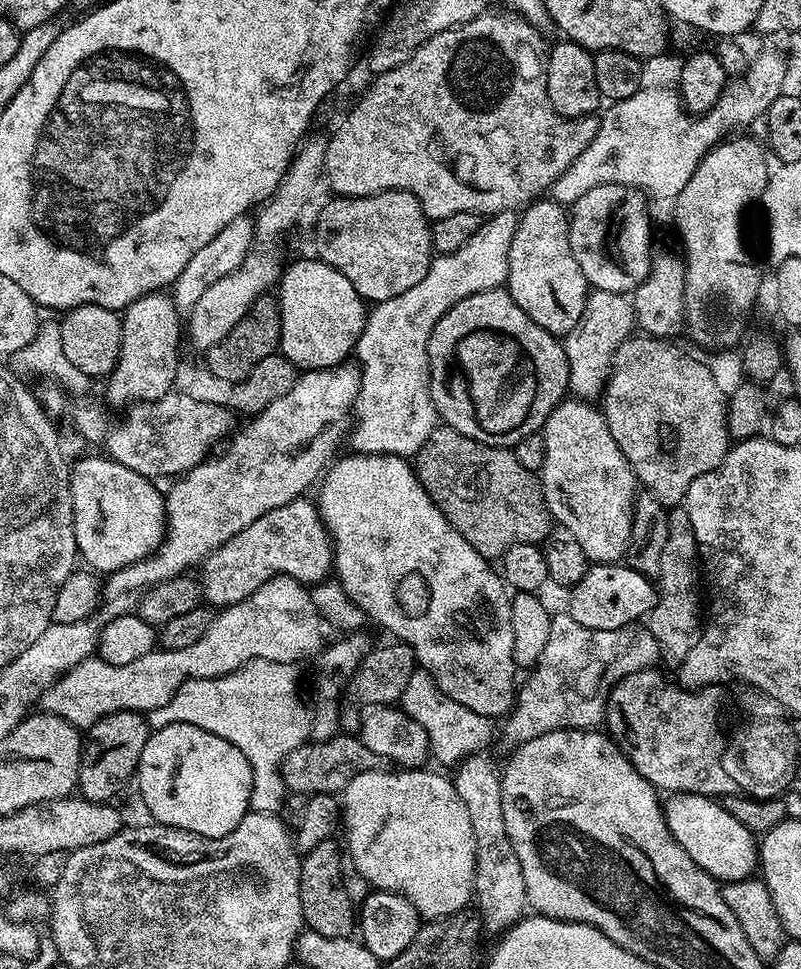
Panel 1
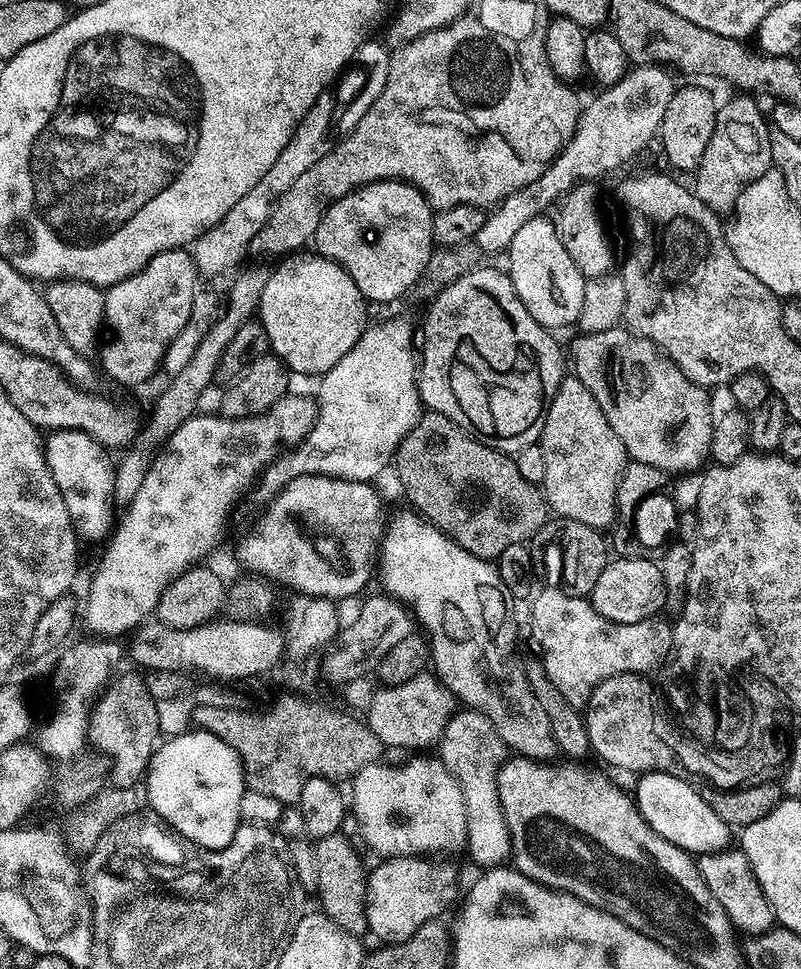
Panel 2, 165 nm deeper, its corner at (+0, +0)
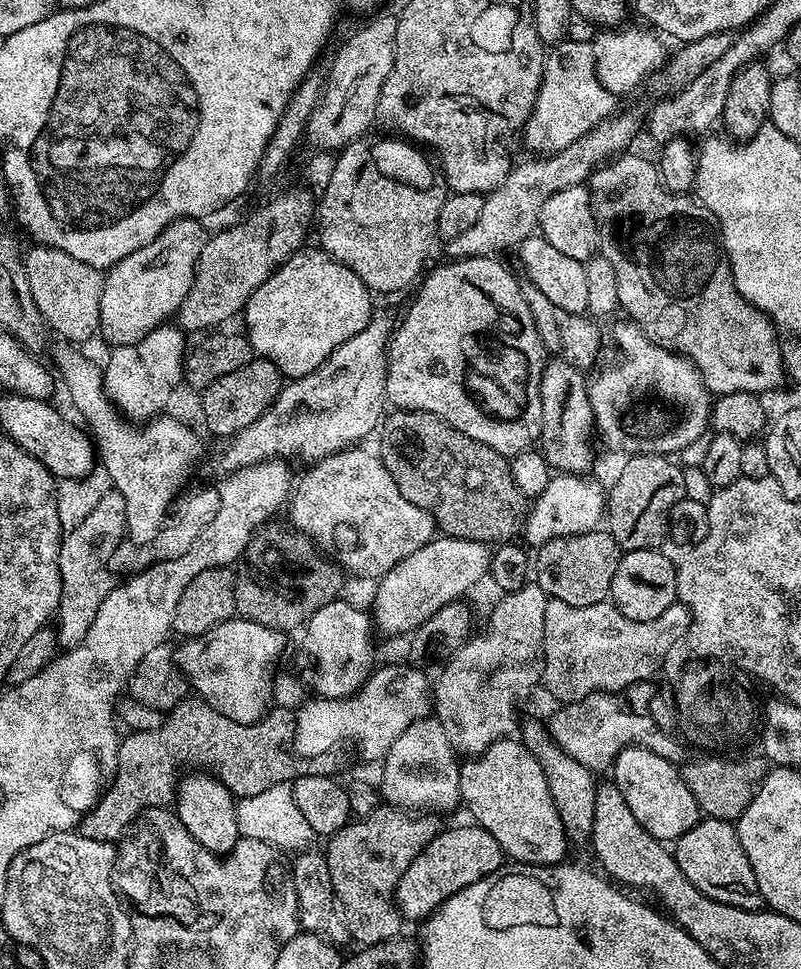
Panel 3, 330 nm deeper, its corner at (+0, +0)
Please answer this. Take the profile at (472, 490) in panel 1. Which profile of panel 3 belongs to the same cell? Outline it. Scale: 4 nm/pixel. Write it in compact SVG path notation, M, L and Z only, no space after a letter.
M389 411L383 417L379 436L380 461L402 490L402 498L426 510L443 535L499 546L515 541L523 533L530 500L514 486L509 457L474 442L450 422L429 412Z

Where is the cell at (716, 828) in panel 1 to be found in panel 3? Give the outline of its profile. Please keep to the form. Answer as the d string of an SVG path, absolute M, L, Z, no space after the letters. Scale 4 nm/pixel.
M623 748L616 755L610 772L613 772L614 783L622 790L622 798L626 798L626 806L634 813L634 818L652 837L661 842L675 842L686 830L690 830L700 819L702 813L698 802L694 802L694 794L680 777L680 768L666 757L659 757L645 748Z

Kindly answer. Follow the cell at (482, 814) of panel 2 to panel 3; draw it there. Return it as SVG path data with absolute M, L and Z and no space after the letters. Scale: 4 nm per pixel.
M529 582L520 590L505 592L501 600L492 608L488 616L488 625L481 636L473 635L451 653L448 665L434 680L434 715L442 722L446 730L446 738L457 753L468 758L475 758L485 752L495 740L508 738L517 731L516 696L528 696L532 687L541 683L544 675L544 627L546 618L544 611L548 605L548 597L539 584Z

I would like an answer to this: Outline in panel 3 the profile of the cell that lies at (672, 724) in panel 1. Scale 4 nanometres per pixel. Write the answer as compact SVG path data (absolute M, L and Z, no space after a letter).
M649 687L632 688L627 696L608 697L595 692L572 704L560 706L553 714L552 721L547 721L546 727L563 752L593 770L607 769L623 748L635 746L654 754L669 752L666 742L660 739L646 715L643 698L649 692Z

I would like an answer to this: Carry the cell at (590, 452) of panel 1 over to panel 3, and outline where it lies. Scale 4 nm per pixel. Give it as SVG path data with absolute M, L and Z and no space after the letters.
M559 358L549 359L542 370L542 430L538 444L549 466L557 473L584 474L592 464L594 421L584 376L581 369Z

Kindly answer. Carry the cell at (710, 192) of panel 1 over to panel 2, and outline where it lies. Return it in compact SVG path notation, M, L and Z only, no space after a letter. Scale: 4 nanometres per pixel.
M736 94L733 100L728 100L725 104L723 101L719 105L714 134L710 134L706 154L702 154L700 167L694 173L696 196L714 210L731 209L744 185L762 178L762 174L773 167L768 132L770 124L755 102L757 103L751 95Z

